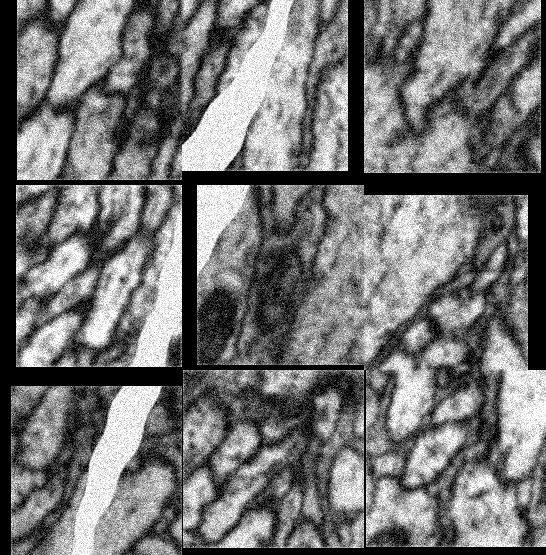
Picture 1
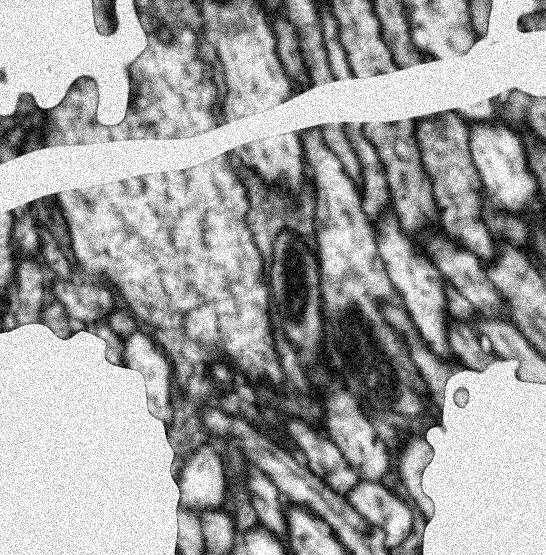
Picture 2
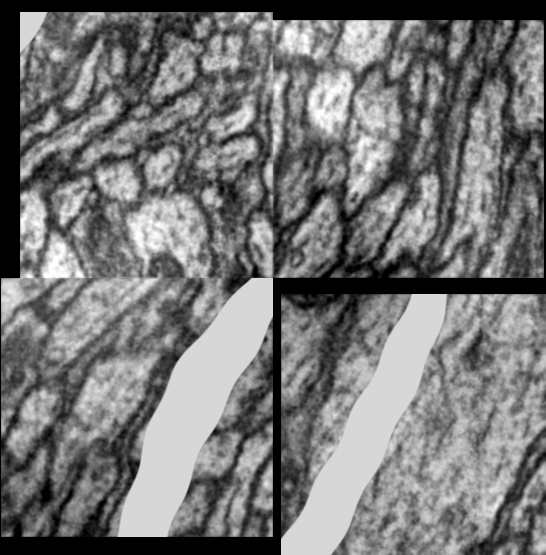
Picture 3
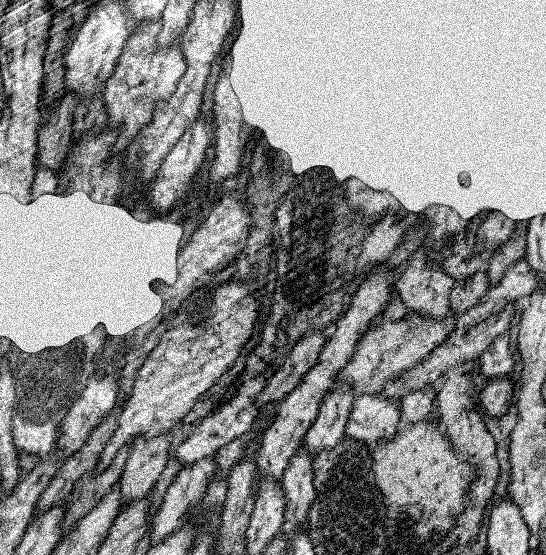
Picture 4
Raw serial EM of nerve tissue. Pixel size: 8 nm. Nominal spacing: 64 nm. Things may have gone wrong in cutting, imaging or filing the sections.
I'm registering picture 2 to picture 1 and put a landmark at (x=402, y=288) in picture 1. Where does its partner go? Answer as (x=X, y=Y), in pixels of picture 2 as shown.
(x=149, y=284)

